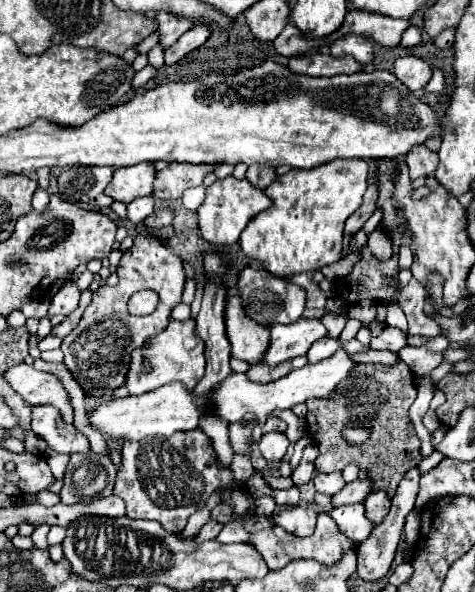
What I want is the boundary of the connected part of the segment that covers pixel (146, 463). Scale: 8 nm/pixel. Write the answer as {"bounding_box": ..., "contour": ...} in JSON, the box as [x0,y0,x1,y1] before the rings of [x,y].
{"bounding_box":[113,428,231,532],"contour":[[[197,428],[197,430],[185,430],[185,432],[177,432],[169,438],[155,438],[151,440],[149,446],[145,448],[137,448],[137,442],[123,442],[123,464],[121,470],[117,474],[117,482],[113,488],[113,494],[117,494],[119,498],[125,500],[127,504],[127,516],[129,518],[149,518],[149,520],[157,520],[165,526],[165,530],[169,532],[179,532],[185,528],[187,518],[199,510],[199,506],[205,504],[207,496],[213,494],[215,490],[225,488],[227,484],[231,484],[231,470],[225,468],[221,470],[215,464],[213,458],[213,448],[209,444],[209,438]]]}

